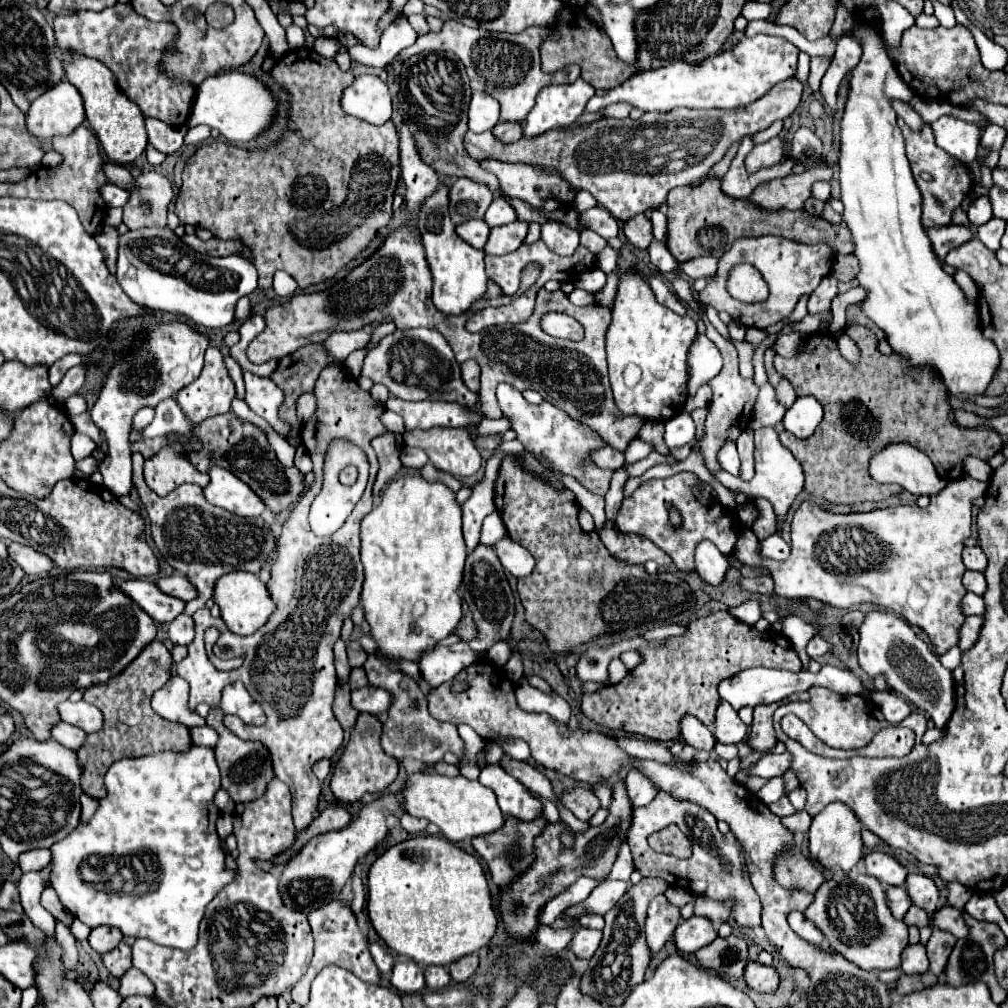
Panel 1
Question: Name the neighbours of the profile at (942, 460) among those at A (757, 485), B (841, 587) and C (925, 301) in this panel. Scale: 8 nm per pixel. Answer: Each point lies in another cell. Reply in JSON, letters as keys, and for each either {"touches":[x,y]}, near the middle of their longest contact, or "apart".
{"A":{"touches":[794,458]},"B":{"touches":[956,479]},"C":{"touches":[923,367]}}

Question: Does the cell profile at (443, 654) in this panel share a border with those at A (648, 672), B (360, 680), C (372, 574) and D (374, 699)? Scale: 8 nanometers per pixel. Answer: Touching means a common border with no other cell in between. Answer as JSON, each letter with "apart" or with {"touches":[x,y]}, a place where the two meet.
{"A":"apart","B":"apart","C":{"touches":[425,652]},"D":"apart"}

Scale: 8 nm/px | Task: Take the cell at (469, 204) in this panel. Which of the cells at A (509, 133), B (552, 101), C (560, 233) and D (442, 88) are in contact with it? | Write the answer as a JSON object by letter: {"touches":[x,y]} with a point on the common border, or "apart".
{"A":"apart","B":"apart","C":"apart","D":{"touches":[476,182]}}

